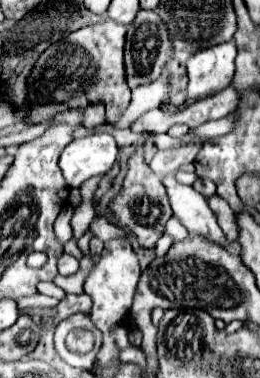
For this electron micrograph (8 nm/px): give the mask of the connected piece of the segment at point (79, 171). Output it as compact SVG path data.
M109 132L77 138L65 146L59 168L69 188L79 188L87 178L105 174L117 160L117 144Z

